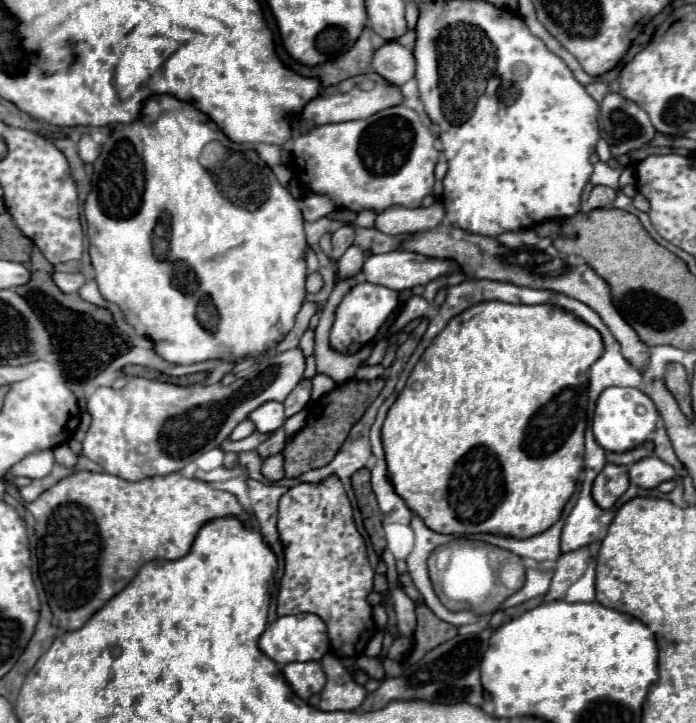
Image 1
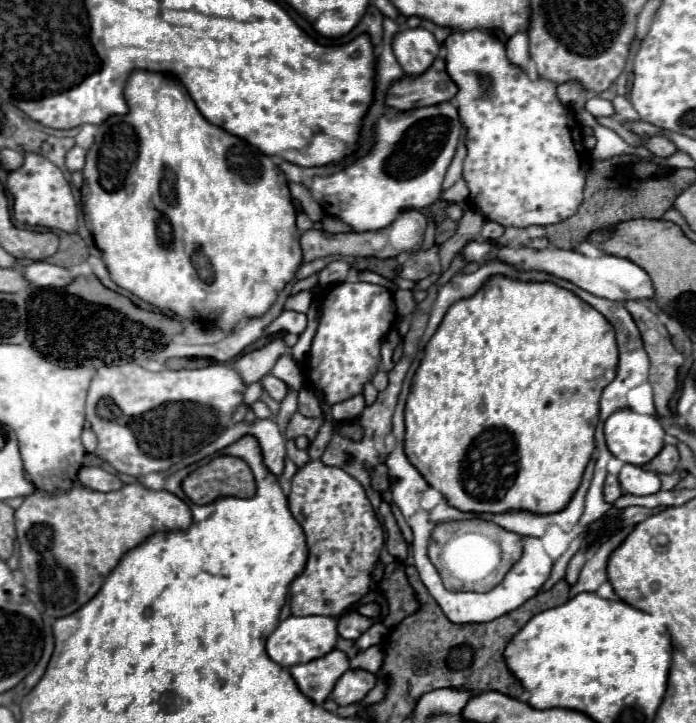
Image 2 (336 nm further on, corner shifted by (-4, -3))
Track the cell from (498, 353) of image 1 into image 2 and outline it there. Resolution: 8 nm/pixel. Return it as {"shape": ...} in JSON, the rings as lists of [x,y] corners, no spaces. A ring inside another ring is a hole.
{"shape":[[[491,277],[479,293],[469,299],[457,301],[445,313],[437,333],[425,347],[423,361],[411,381],[411,393],[405,403],[405,455],[411,465],[425,477],[425,481],[443,493],[447,503],[459,511],[471,513],[507,513],[507,511],[531,511],[549,515],[563,511],[571,501],[573,493],[581,485],[583,471],[595,449],[593,433],[599,423],[599,397],[605,385],[615,379],[617,371],[617,343],[611,323],[595,311],[591,305],[581,301],[571,291],[553,283],[523,283],[507,277]]]}

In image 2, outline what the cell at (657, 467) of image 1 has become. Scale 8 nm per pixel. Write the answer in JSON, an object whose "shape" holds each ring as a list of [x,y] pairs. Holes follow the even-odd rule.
{"shape":[[[623,465],[619,473],[619,483],[623,491],[631,495],[653,495],[661,489],[659,475],[653,471],[645,471],[637,465]]]}

